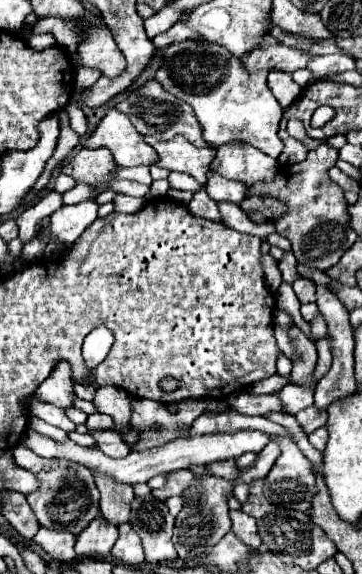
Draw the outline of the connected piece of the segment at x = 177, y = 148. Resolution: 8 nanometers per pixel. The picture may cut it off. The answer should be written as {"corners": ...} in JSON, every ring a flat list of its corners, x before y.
{"corners":[[144,137,148,145,152,145,160,157,158,167,164,167,168,171,178,171,194,177,200,185,206,185,206,173,210,169,210,163,216,155,212,147,198,149,192,143,186,143,186,139,178,137,170,143,158,143,156,139]]}

